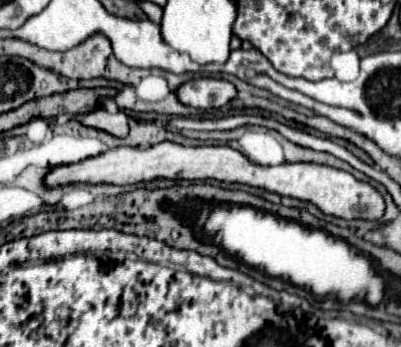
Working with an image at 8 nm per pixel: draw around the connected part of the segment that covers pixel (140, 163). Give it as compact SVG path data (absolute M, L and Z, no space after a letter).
M163 141L159 145L139 149L139 147L117 147L103 155L83 159L73 165L61 165L49 171L45 177L47 187L59 187L67 183L113 183L131 185L151 179L217 179L225 183L245 183L253 187L263 187L267 191L289 195L301 201L317 205L323 213L341 219L381 219L385 213L383 195L369 183L355 179L351 173L317 165L317 163L283 163L277 167L263 167L251 163L245 155L231 147L183 147L173 141Z

